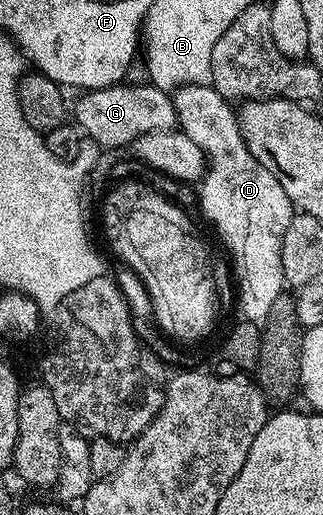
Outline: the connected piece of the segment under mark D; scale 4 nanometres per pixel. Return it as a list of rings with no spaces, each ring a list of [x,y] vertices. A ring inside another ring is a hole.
[[[213,84],[182,85],[173,90],[172,96],[181,132],[186,133],[188,139],[192,139],[192,143],[196,143],[209,158],[206,176],[200,182],[201,212],[208,219],[218,222],[218,228],[222,229],[223,237],[226,237],[230,248],[234,249],[235,256],[238,256],[245,311],[249,317],[257,319],[270,316],[272,303],[276,303],[276,299],[282,294],[287,284],[284,263],[281,259],[281,247],[284,243],[284,231],[288,231],[288,223],[294,218],[295,207],[288,199],[284,187],[280,187],[280,179],[276,179],[276,175],[272,175],[272,171],[268,171],[264,163],[260,163],[250,154],[238,126],[235,106],[219,95],[214,90]]]

